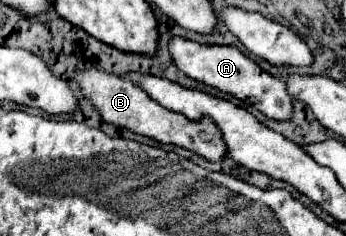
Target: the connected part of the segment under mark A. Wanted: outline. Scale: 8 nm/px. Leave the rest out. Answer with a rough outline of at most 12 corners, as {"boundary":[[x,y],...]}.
{"boundary":[[173,37],[175,65],[191,79],[293,119],[287,85],[237,47]]}

